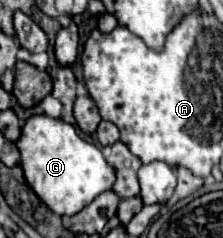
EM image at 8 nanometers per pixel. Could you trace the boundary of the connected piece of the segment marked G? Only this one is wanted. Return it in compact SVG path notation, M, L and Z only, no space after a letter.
M45 114L31 116L21 130L17 148L21 152L21 166L29 186L59 216L81 212L101 192L111 190L115 184L115 168L107 164L103 152L95 144L85 142L75 126L63 120Z

